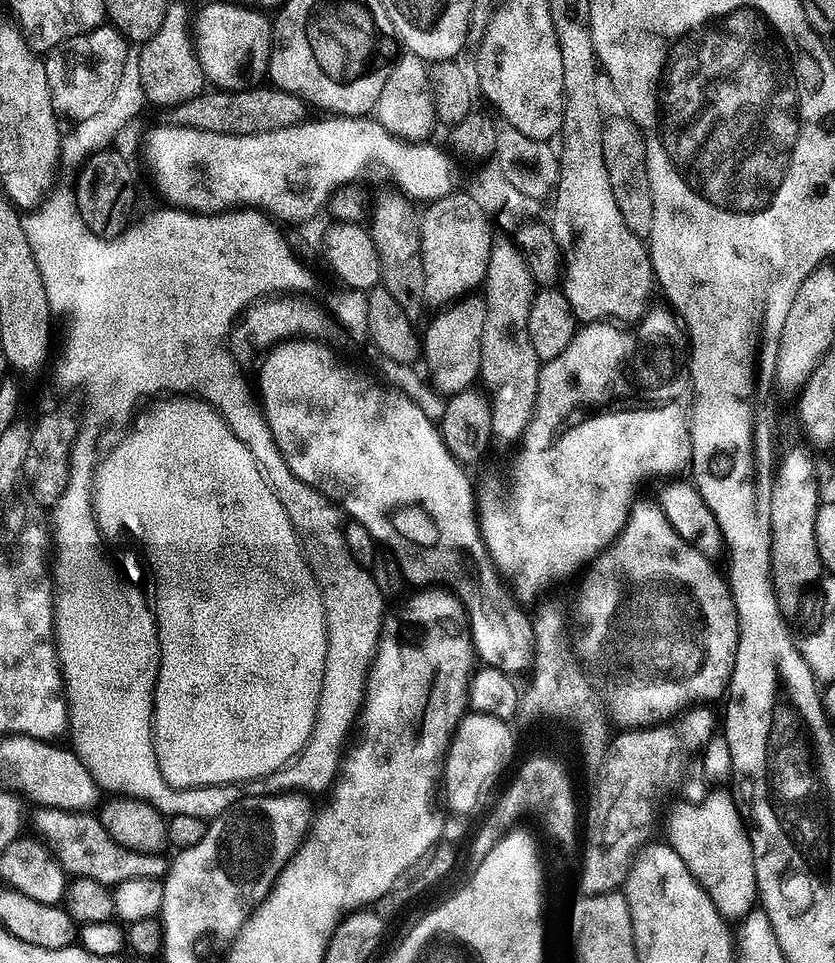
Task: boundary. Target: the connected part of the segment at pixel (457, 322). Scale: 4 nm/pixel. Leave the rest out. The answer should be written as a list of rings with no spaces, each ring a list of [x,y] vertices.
[[[465,294],[441,307],[440,312],[432,321],[427,321],[428,329],[422,332],[422,358],[428,362],[428,368],[432,374],[435,386],[443,394],[455,394],[467,392],[473,387],[472,383],[477,383],[480,375],[480,355],[482,354],[482,326],[486,326],[488,317],[488,305],[485,297],[480,294]]]

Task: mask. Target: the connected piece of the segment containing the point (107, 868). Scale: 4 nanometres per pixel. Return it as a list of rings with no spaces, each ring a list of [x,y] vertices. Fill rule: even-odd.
[[[37,807],[36,828],[39,839],[52,849],[56,861],[64,867],[69,877],[90,878],[94,882],[102,882],[115,886],[130,878],[154,878],[160,880],[168,873],[169,857],[160,852],[139,852],[126,850],[126,846],[118,846],[110,834],[102,826],[99,815],[91,811],[67,812],[61,808]]]

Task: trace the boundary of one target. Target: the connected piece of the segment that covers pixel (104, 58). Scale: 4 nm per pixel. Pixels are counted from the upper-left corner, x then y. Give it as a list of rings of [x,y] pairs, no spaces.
[[[111,26],[92,28],[53,48],[47,53],[44,65],[52,91],[52,105],[57,113],[68,122],[94,118],[94,114],[110,102],[114,86],[118,86],[118,78],[122,78],[122,66],[126,66],[128,55],[129,41]]]

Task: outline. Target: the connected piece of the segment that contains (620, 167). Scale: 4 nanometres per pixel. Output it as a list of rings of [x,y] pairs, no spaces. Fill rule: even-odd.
[[[627,118],[609,119],[604,125],[602,134],[602,158],[606,158],[606,174],[610,177],[610,190],[614,190],[614,202],[618,202],[618,210],[622,210],[626,226],[630,226],[630,230],[634,230],[636,236],[646,238],[654,222],[654,202],[648,181],[644,133],[640,131],[640,127]]]

